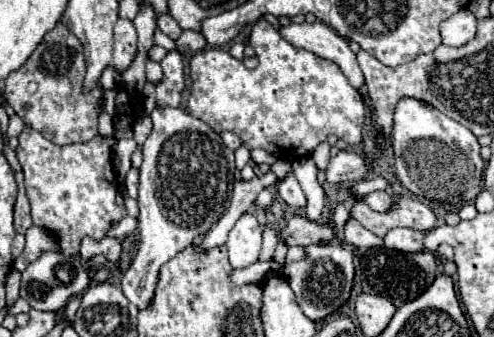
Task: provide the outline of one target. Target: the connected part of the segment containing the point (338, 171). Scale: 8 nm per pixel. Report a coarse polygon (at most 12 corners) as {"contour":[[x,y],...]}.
{"contour":[[339,152],[325,170],[329,184],[357,182],[369,162],[355,152]]}

